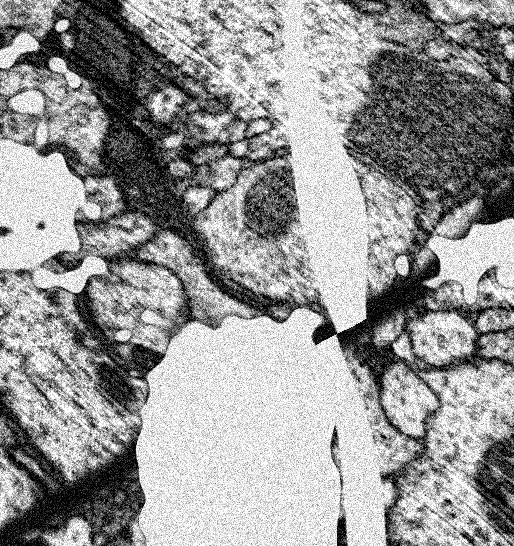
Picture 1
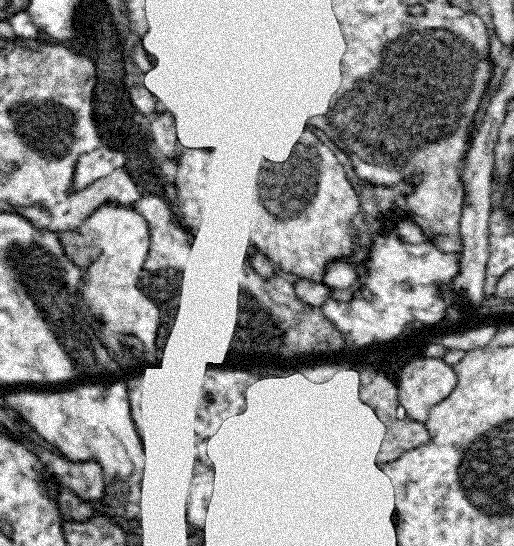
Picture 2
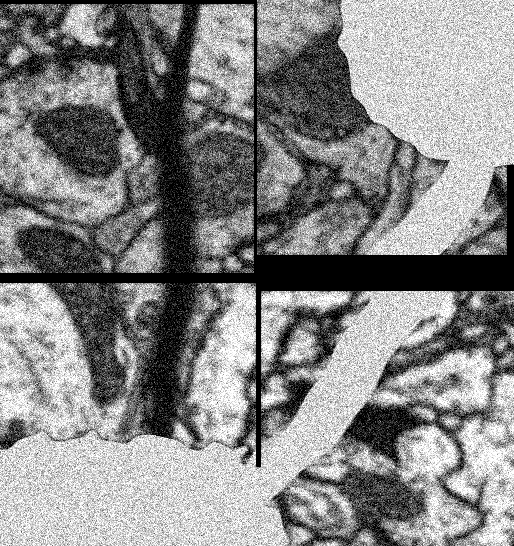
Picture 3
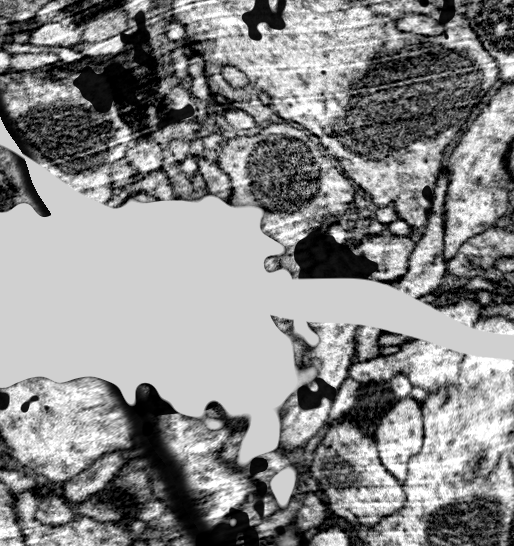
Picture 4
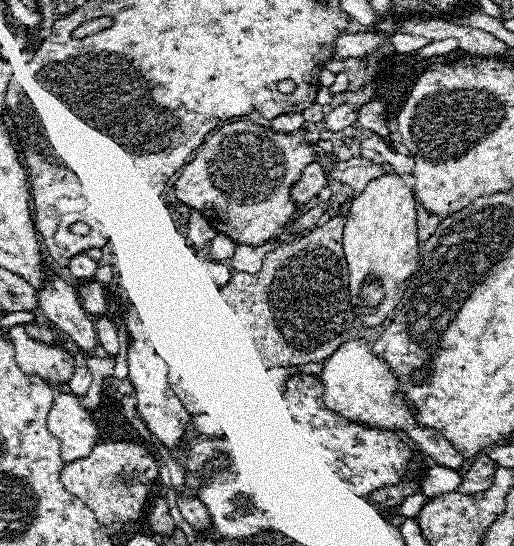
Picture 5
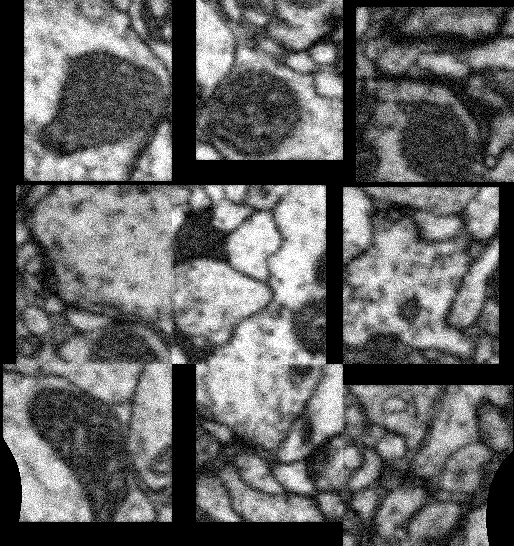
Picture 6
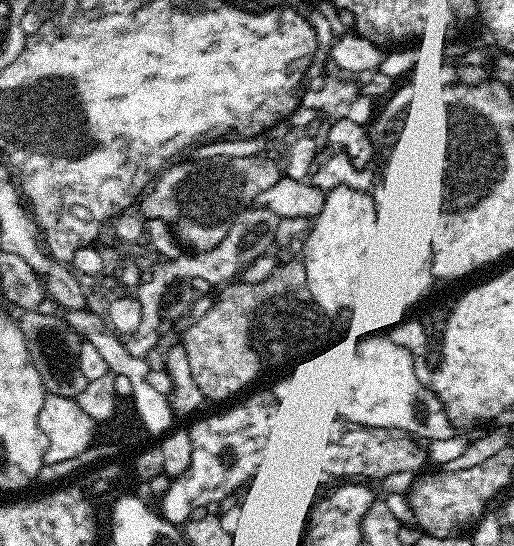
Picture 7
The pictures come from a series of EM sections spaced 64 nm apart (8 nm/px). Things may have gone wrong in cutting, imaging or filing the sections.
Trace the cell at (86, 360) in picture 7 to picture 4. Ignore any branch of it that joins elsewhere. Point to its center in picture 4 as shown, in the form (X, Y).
(400, 386)

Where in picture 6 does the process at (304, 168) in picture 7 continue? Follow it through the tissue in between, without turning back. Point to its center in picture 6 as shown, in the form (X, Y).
(36, 320)

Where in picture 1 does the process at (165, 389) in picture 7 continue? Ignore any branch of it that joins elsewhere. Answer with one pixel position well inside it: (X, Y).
(436, 339)

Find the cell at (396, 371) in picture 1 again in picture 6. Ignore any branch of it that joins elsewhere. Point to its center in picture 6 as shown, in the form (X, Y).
(247, 249)

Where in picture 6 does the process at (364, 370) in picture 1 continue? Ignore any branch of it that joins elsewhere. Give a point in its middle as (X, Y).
(208, 299)

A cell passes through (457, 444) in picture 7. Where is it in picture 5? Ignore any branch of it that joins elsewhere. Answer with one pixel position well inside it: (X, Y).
(440, 480)

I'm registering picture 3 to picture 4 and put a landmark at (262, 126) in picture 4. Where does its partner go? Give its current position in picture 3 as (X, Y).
(195, 123)

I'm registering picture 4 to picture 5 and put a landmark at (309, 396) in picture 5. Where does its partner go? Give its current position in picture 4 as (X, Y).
(183, 430)

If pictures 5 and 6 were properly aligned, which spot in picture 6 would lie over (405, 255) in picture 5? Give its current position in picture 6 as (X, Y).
(141, 435)

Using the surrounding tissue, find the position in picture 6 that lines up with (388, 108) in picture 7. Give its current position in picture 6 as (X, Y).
(461, 109)

